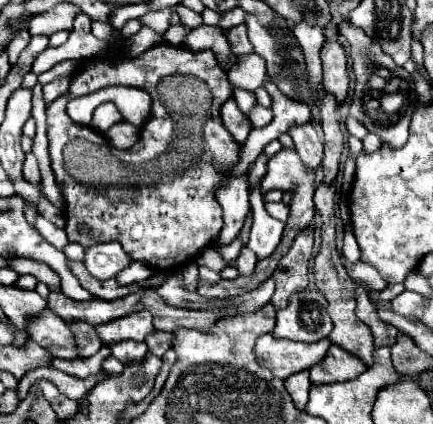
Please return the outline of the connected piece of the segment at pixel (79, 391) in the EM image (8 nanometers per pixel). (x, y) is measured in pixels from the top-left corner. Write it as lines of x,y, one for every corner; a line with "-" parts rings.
39,367
39,369
33,369
29,375
25,375
21,379
21,385
17,387
17,401
23,401
29,393
29,389
39,381
39,379
49,379
57,385
57,389
69,397
69,399
75,399
75,401
81,401
99,381
103,381
107,377
107,373
97,373
97,375
91,375
87,379
79,379
79,377
73,377
73,375
67,375
63,371
57,371
57,369
47,369
47,367

